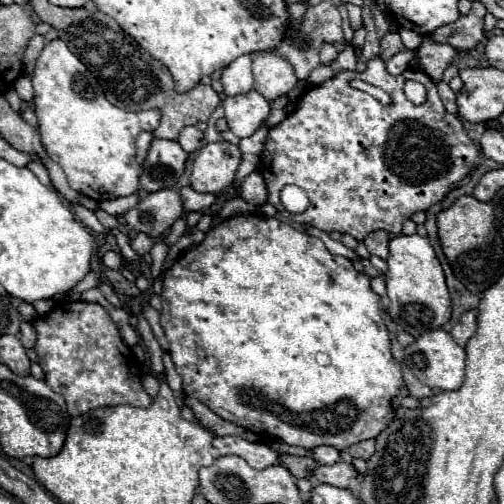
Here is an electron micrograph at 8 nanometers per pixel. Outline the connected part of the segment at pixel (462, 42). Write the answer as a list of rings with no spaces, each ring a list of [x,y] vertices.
[[[473,1],[471,11],[461,15],[455,23],[441,25],[429,37],[435,43],[447,43],[457,51],[471,51],[483,39],[483,15],[487,13],[481,1]]]

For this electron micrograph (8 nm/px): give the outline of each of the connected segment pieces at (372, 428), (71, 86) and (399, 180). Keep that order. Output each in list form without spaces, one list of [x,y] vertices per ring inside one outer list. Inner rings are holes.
[[[237,215],[237,217],[225,219],[217,227],[213,227],[199,245],[195,245],[191,251],[185,251],[181,259],[177,259],[175,265],[166,272],[161,301],[163,301],[161,327],[171,345],[169,353],[173,357],[179,377],[183,379],[185,395],[195,397],[197,401],[207,405],[213,413],[217,413],[221,419],[231,421],[259,437],[267,435],[267,437],[283,439],[287,445],[299,445],[303,449],[331,445],[339,451],[349,449],[351,445],[363,439],[377,437],[385,429],[385,425],[389,425],[393,417],[391,399],[403,387],[403,373],[399,363],[395,363],[391,355],[391,339],[379,311],[379,295],[373,293],[369,277],[365,273],[359,273],[349,259],[331,255],[321,239],[301,233],[275,217]]]
[[[55,39],[43,47],[43,51],[35,63],[31,81],[33,81],[33,89],[35,89],[33,107],[39,117],[41,141],[45,145],[47,155],[63,167],[69,185],[81,195],[89,193],[85,197],[95,199],[99,203],[105,199],[117,199],[117,197],[137,193],[141,165],[135,161],[137,159],[135,157],[135,139],[141,131],[155,131],[157,115],[161,119],[161,113],[157,109],[133,113],[133,111],[123,111],[123,109],[111,105],[105,99],[101,85],[97,83],[93,73],[67,49],[67,45],[61,39]]]
[[[381,55],[367,61],[363,73],[357,71],[339,71],[335,77],[323,81],[321,85],[311,85],[295,101],[293,113],[275,129],[267,133],[265,147],[259,159],[257,171],[263,175],[269,189],[269,203],[289,221],[317,227],[325,233],[339,231],[349,233],[357,241],[363,241],[371,231],[387,231],[391,235],[401,233],[403,221],[407,221],[415,211],[427,211],[433,203],[441,201],[451,189],[463,181],[473,167],[479,163],[479,149],[467,137],[457,115],[447,115],[435,83],[421,69],[407,69],[401,75],[391,75],[385,69]],[[351,79],[363,79],[369,85],[381,87],[389,93],[391,105],[383,105],[375,97],[349,87]],[[415,79],[425,85],[427,101],[421,105],[411,103],[403,93],[403,83]],[[285,185],[297,185],[307,191],[309,207],[303,213],[289,213],[281,199],[279,191]]]

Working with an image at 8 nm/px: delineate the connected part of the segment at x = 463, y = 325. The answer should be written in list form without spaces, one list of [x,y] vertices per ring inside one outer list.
[[[465,311],[461,315],[461,319],[455,323],[455,327],[451,329],[453,339],[463,347],[467,343],[467,339],[475,333],[475,325],[477,325],[477,311]]]

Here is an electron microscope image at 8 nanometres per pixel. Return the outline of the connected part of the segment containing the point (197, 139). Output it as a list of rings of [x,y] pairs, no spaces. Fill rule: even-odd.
[[[193,125],[183,127],[181,133],[179,133],[179,139],[177,139],[177,143],[179,143],[187,153],[197,151],[197,149],[201,147],[201,141],[203,141],[203,131],[199,131],[199,129],[193,127]]]

